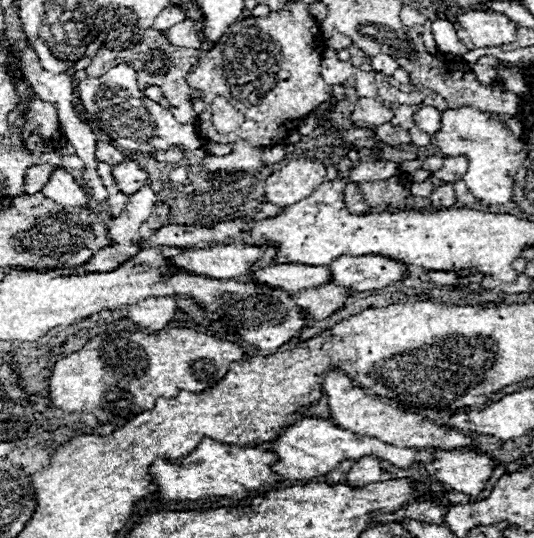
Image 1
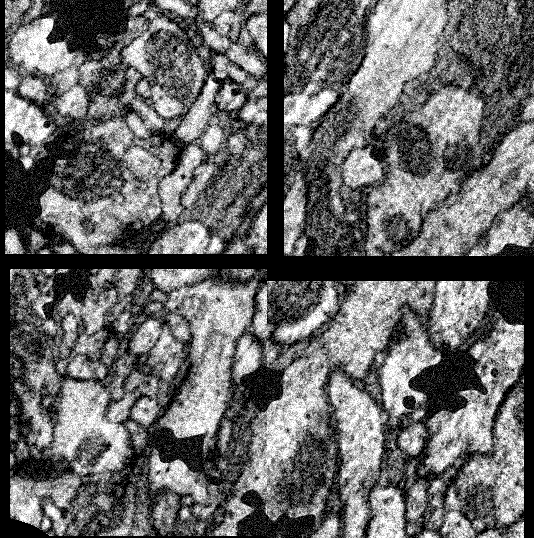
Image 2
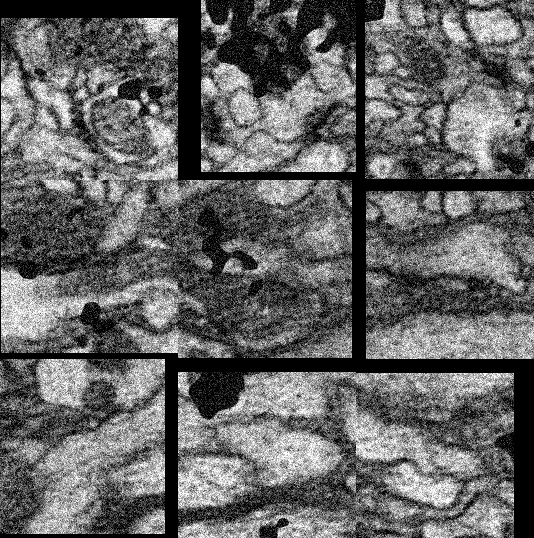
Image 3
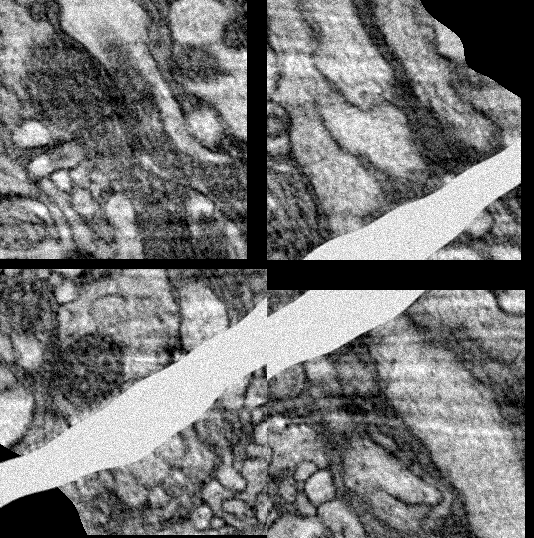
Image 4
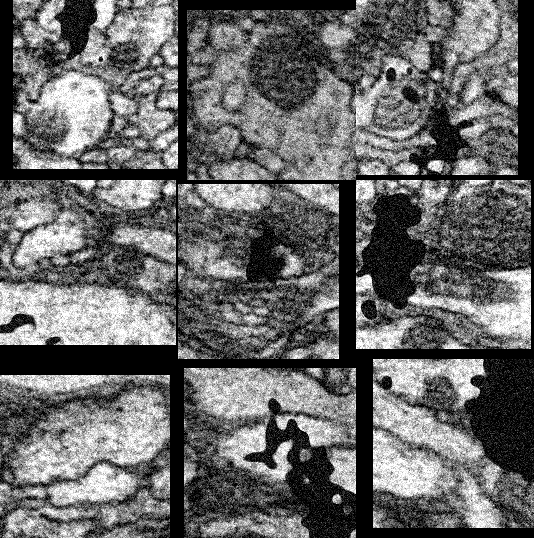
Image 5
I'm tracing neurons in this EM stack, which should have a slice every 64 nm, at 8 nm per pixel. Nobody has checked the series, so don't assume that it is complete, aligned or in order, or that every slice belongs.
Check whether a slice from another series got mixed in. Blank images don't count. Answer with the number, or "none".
none

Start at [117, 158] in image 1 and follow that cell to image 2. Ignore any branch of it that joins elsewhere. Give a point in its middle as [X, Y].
[220, 63]

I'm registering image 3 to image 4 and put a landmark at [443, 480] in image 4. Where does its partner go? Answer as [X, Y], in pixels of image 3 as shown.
[513, 304]

